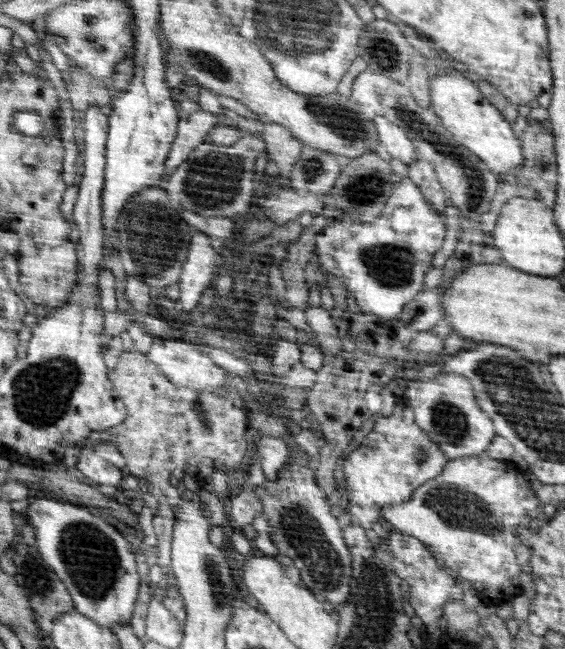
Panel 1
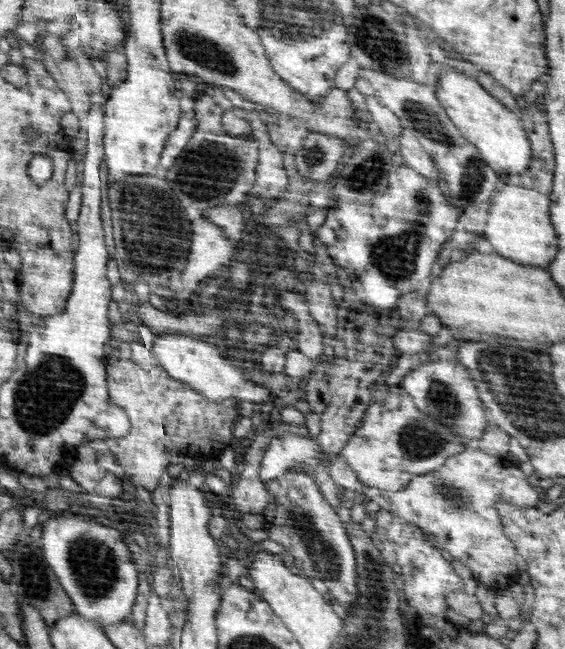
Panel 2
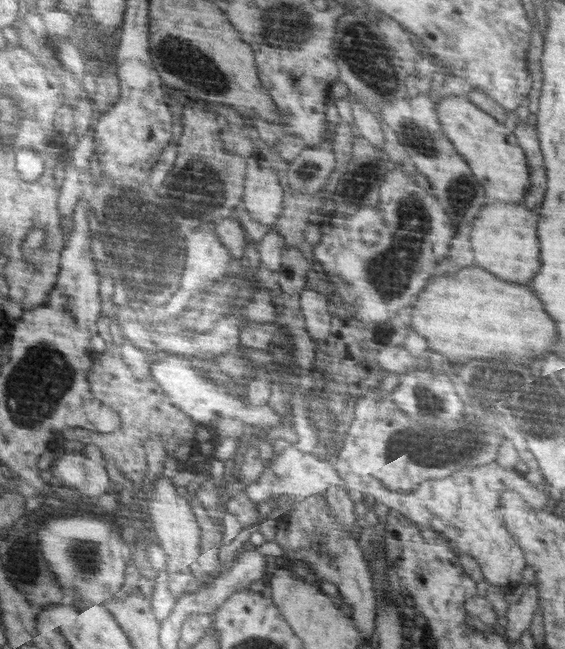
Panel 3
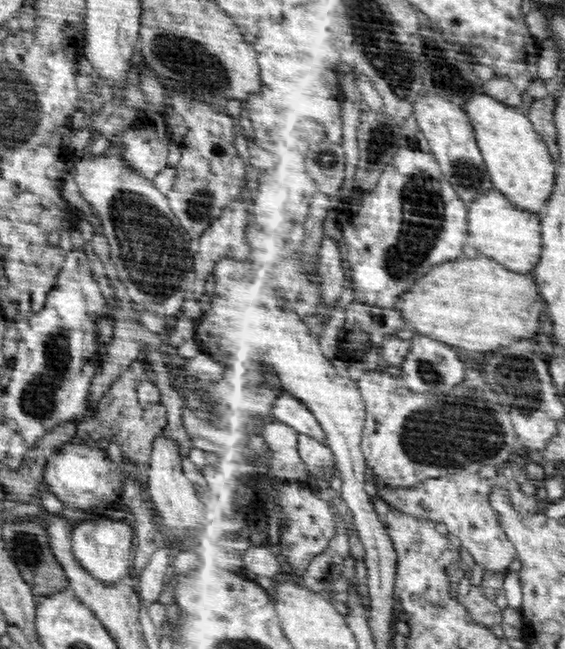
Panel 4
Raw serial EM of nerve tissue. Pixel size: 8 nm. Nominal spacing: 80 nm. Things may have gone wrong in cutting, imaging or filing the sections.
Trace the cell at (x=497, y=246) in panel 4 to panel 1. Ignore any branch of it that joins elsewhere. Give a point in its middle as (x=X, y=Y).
(x=526, y=232)

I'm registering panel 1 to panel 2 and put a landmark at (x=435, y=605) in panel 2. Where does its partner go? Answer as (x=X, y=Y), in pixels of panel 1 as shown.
(x=436, y=615)

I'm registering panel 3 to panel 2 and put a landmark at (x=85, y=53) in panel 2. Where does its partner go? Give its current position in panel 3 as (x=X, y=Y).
(x=76, y=68)

